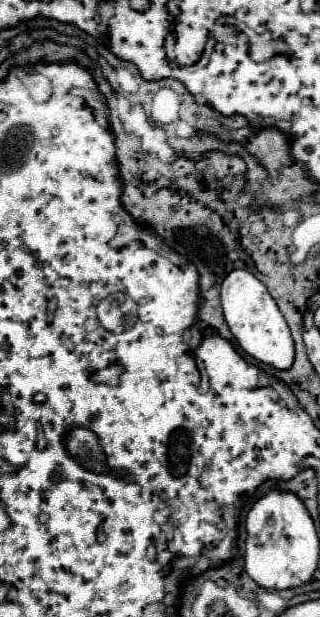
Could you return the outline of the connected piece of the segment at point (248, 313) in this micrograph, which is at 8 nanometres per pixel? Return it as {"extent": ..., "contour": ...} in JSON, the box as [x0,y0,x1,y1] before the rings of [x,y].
{"extent":[220,269,294,369],"contour":[[[234,269],[222,281],[220,295],[226,323],[238,345],[262,363],[270,363],[276,369],[288,369],[294,359],[294,341],[284,323],[284,315],[278,311],[278,305],[264,283],[260,283],[250,271]]]}

